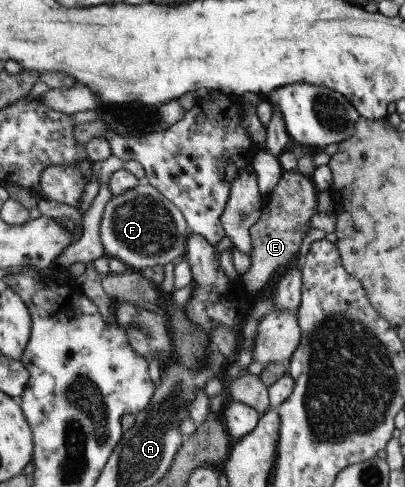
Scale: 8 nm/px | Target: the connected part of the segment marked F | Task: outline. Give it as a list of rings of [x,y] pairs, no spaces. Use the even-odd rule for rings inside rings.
[[[146,181],[135,189],[111,197],[111,201],[108,202],[102,217],[100,234],[108,258],[117,258],[128,269],[143,273],[145,268],[163,266],[167,263],[175,264],[179,257],[183,259],[188,250],[191,229],[181,209]]]

